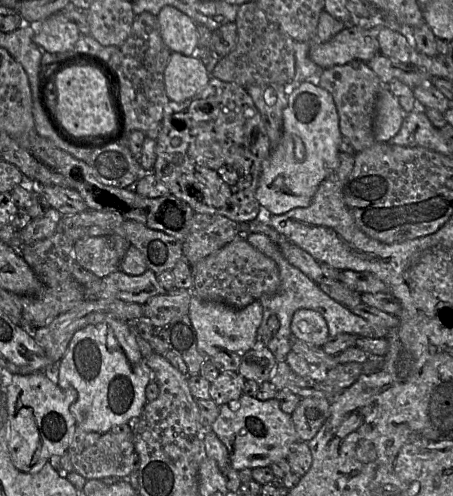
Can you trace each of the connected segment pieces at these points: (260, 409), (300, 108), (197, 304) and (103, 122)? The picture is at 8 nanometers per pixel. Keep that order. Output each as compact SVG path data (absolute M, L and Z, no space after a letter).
M242 394L237 400L220 405L219 414L210 429L227 448L230 466L237 471L245 468L267 467L276 461L286 459L292 444L299 441L291 415L284 413L279 402L274 398L261 401Z
M311 81L288 89L282 137L263 162L255 192L259 204L275 215L308 206L319 184L339 165L341 139L337 108L329 92Z
M193 294L188 315L196 332L198 349L210 358L220 351L244 353L254 347L257 329L261 323L262 307L256 300L242 309L235 309L221 302L203 300Z
M84 65L68 67L57 75L55 87L57 89L55 115L70 135L106 135L115 131L115 114L107 93L106 79L99 69Z

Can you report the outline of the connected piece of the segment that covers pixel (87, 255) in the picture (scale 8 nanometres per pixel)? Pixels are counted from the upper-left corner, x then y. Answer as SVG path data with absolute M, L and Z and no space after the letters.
M108 236L84 237L73 243L75 261L99 278L119 268L121 259L116 254Z

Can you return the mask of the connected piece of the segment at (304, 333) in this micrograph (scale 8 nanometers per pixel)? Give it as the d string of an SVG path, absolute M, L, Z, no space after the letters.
M312 309L297 310L292 317L290 329L297 339L314 347L321 347L329 337L325 320Z

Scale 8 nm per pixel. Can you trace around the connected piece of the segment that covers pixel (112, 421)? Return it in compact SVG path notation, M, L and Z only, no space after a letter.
M104 318L76 331L52 372L59 387L77 391L77 398L70 406L76 425L100 433L124 423L133 425L146 405L146 386L154 381L154 373L141 356L129 322L115 318Z

